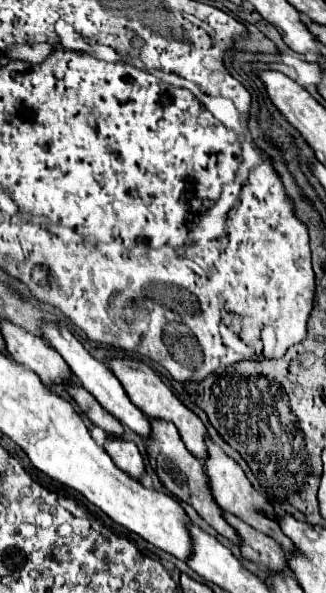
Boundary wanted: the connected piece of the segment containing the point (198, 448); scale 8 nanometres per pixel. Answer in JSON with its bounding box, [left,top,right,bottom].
[110,359,208,461]

